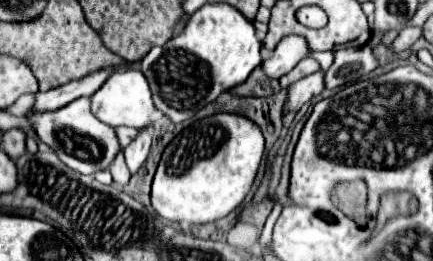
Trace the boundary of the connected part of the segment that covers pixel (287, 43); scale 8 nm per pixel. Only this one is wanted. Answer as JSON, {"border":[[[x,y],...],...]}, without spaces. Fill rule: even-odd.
{"border":[[[288,35],[278,43],[272,57],[262,63],[264,75],[268,75],[268,79],[280,79],[290,73],[298,65],[298,61],[304,59],[308,53],[310,49],[302,37]]]}

